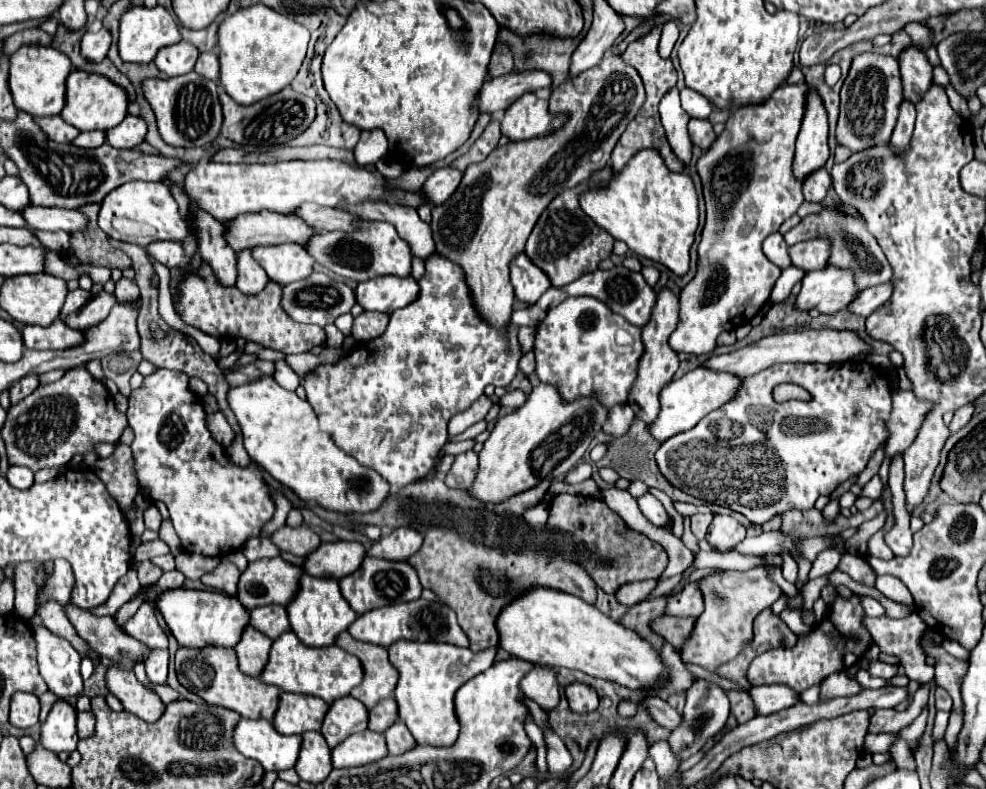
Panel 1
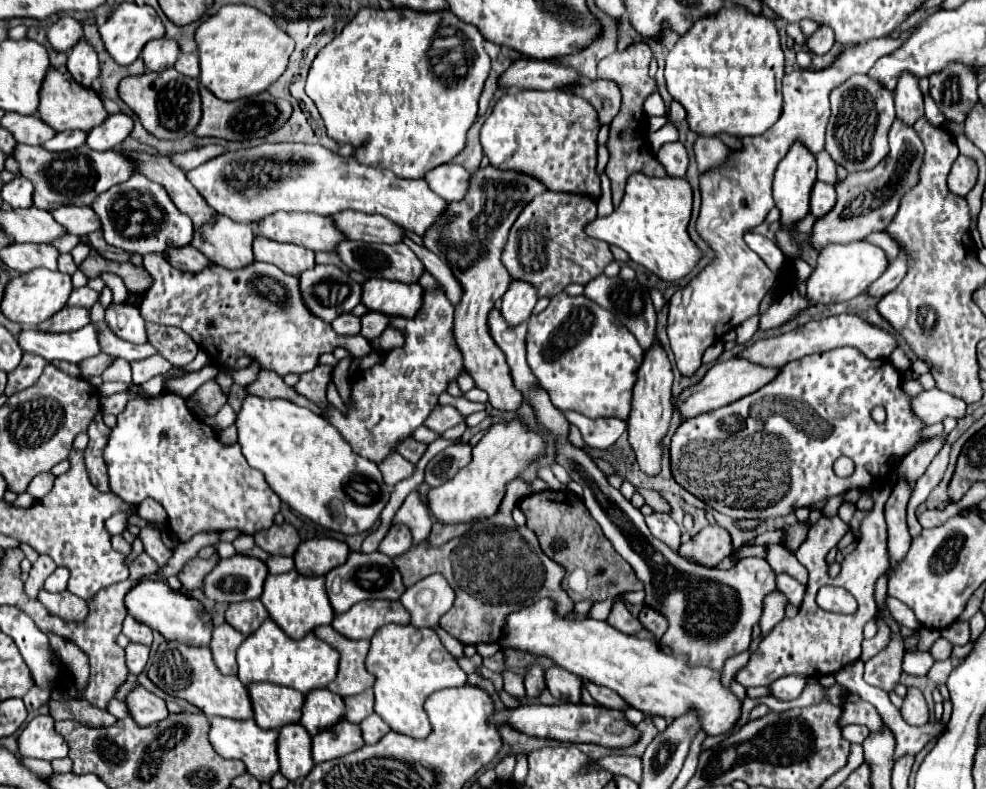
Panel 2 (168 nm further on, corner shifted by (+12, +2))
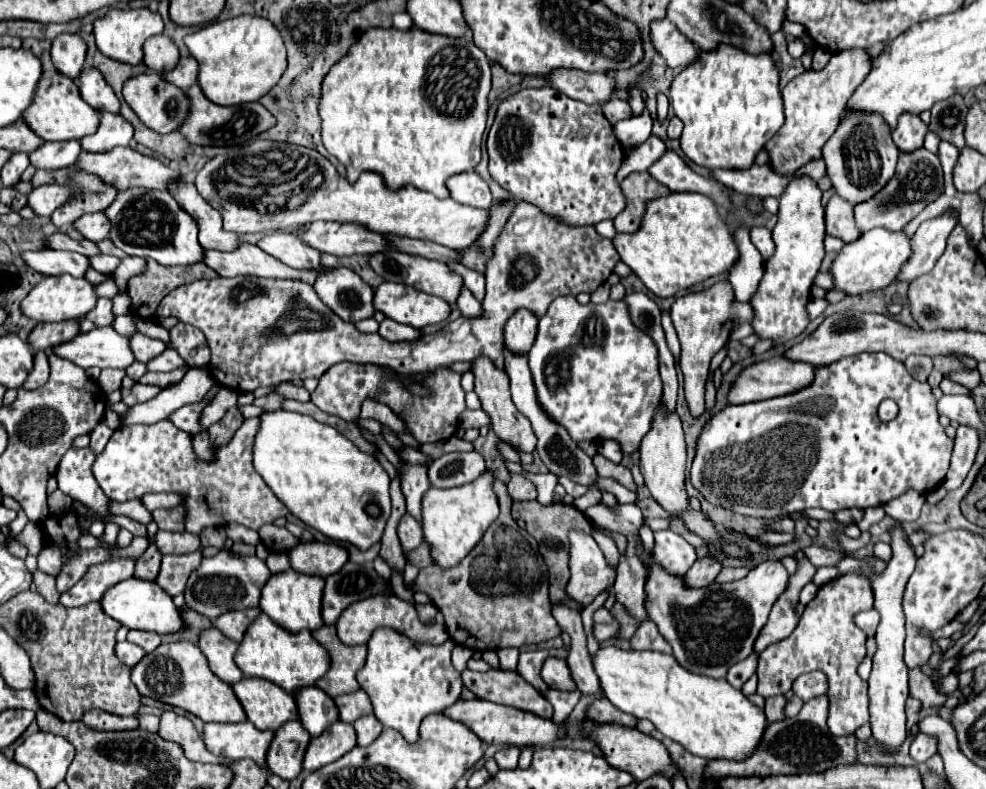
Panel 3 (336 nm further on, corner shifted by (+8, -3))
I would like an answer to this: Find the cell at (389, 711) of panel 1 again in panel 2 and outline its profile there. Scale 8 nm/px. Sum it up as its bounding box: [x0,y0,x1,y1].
[343,690,375,724]

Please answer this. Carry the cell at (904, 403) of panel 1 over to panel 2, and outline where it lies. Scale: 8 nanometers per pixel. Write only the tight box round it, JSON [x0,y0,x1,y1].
[913,388,967,424]

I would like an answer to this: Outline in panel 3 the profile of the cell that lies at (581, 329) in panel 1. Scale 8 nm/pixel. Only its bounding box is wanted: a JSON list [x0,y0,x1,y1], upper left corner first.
[529,295,663,453]

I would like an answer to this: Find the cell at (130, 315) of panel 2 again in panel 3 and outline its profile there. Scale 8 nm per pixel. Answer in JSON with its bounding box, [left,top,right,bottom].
[129,333,167,363]

